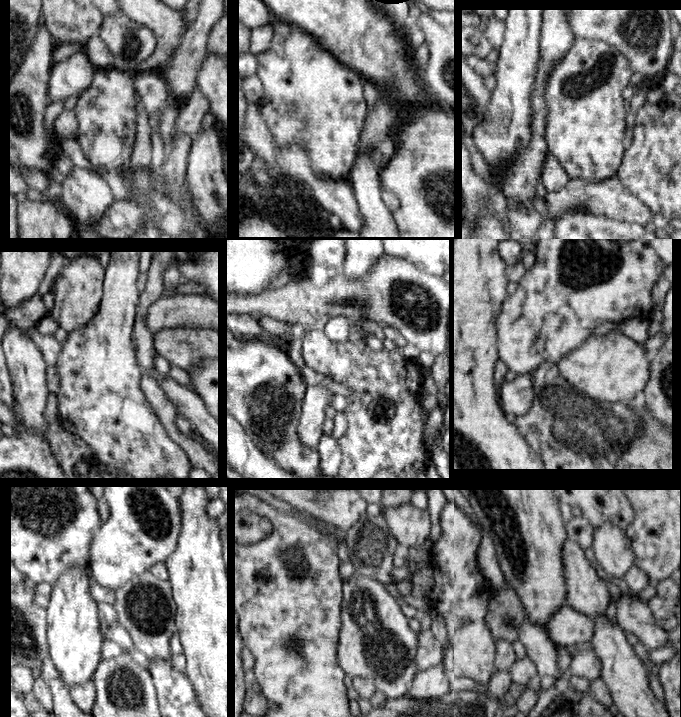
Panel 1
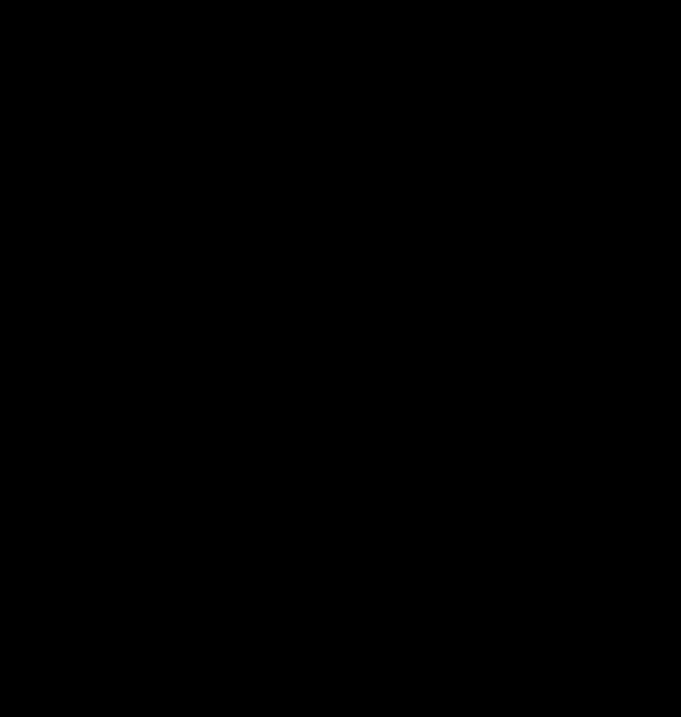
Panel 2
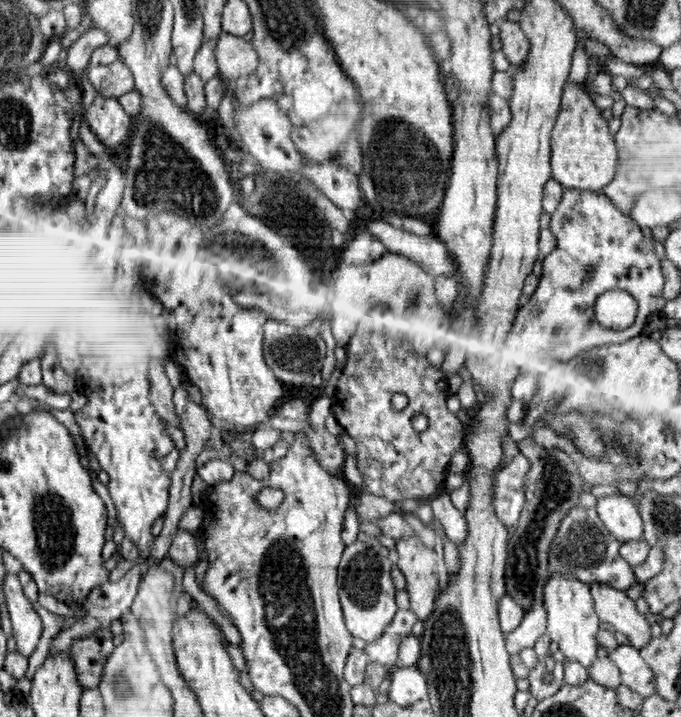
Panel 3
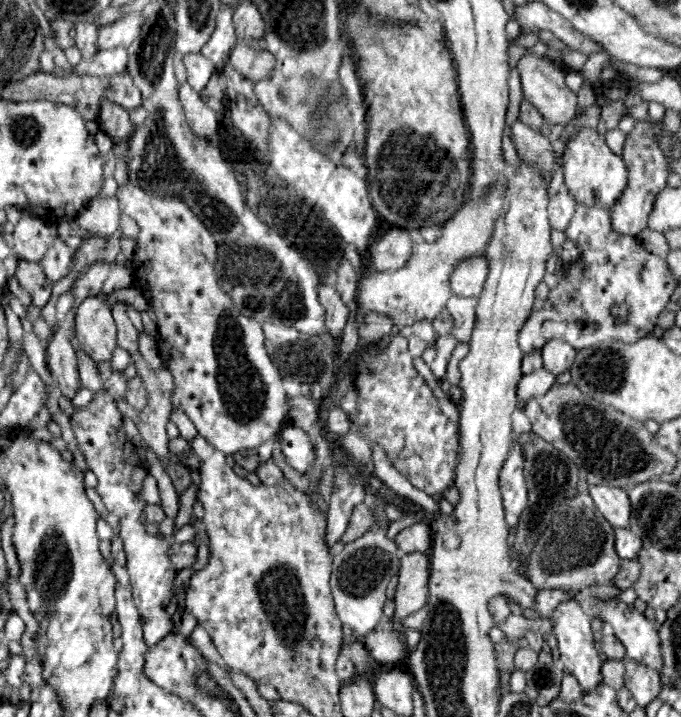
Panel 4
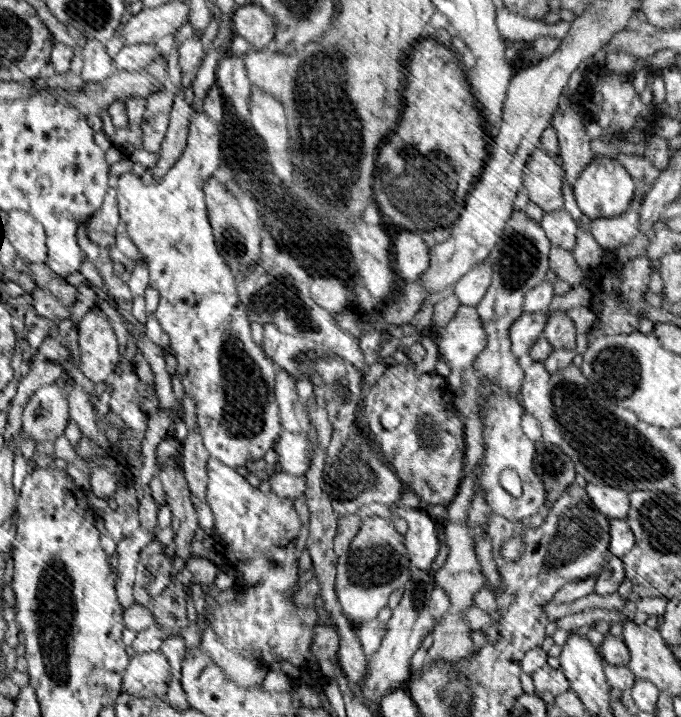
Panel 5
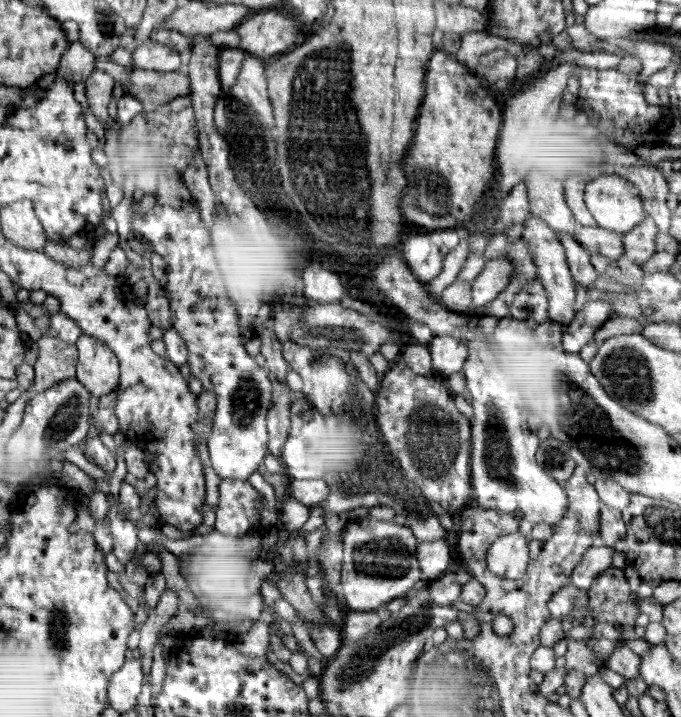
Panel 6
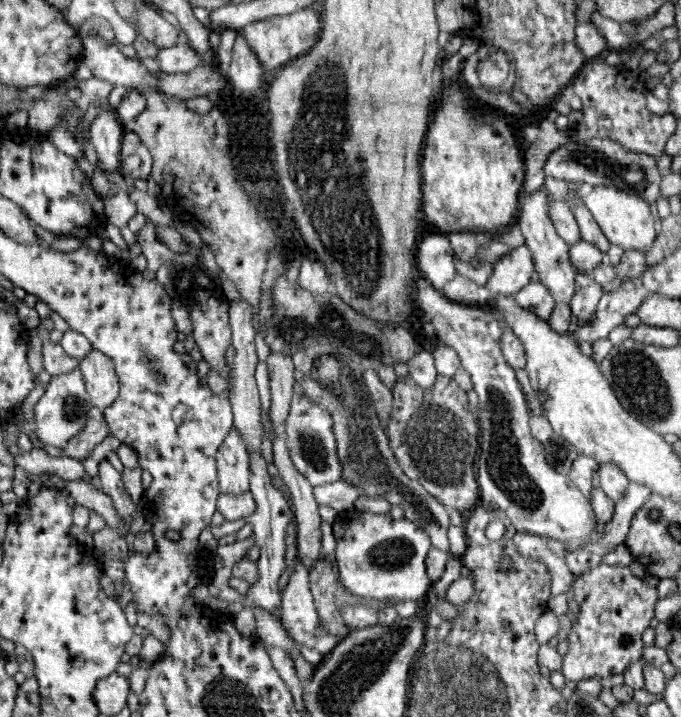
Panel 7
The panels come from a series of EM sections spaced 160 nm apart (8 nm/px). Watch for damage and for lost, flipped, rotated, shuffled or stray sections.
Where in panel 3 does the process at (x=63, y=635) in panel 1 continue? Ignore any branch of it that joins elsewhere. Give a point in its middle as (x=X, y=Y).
(x=57, y=693)

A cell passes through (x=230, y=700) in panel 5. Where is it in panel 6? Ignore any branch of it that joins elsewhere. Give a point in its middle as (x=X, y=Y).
(x=258, y=716)

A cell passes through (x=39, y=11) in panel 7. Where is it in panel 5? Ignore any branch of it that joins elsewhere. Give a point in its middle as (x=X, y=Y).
(x=5, y=40)

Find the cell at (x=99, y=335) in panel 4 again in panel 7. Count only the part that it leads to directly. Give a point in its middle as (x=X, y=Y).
(x=100, y=372)

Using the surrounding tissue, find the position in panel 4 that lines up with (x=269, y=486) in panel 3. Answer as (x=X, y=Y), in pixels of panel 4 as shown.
(x=263, y=484)

